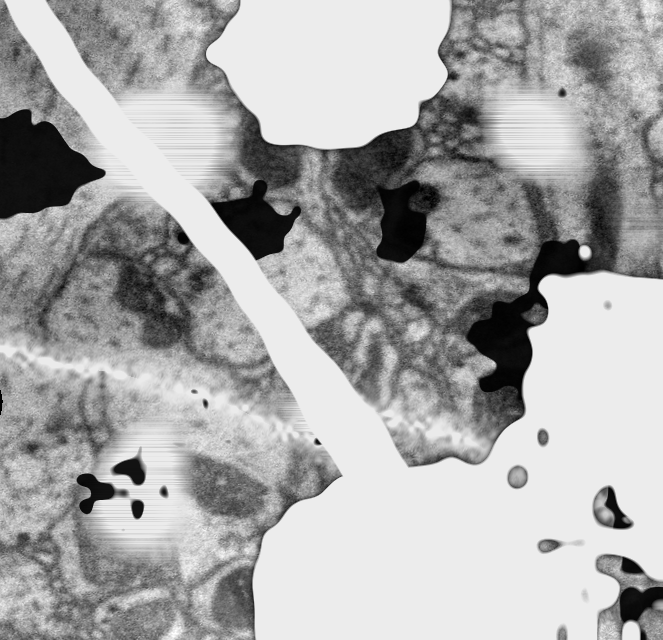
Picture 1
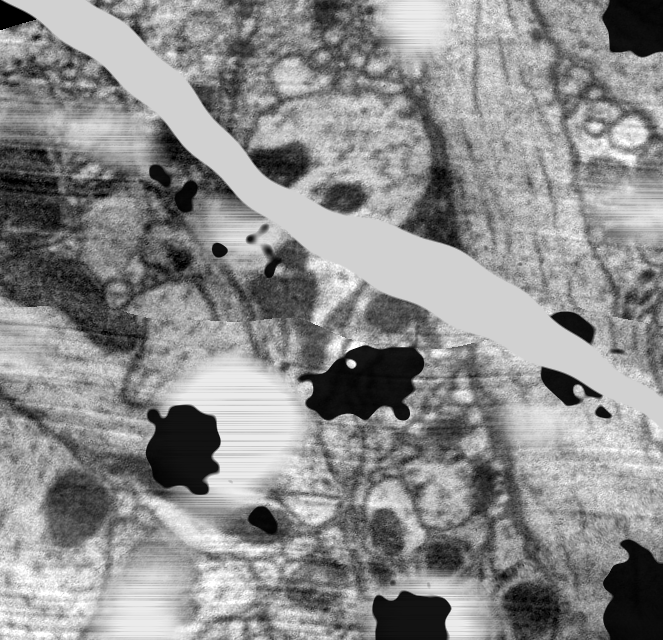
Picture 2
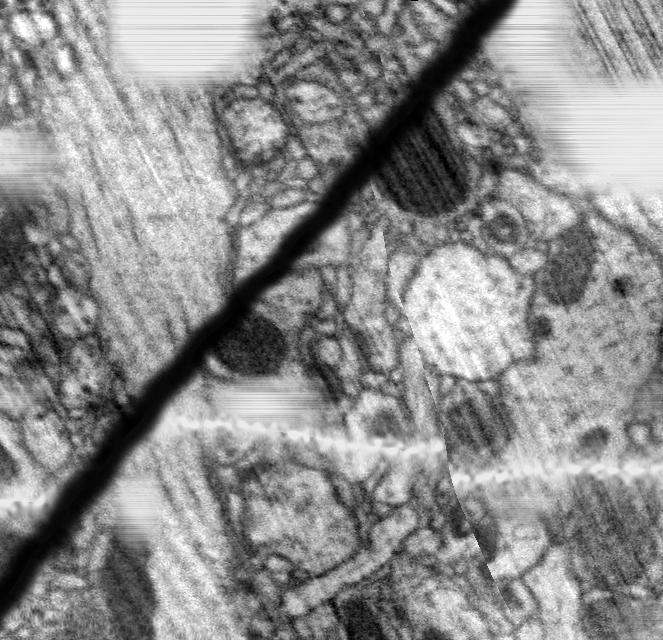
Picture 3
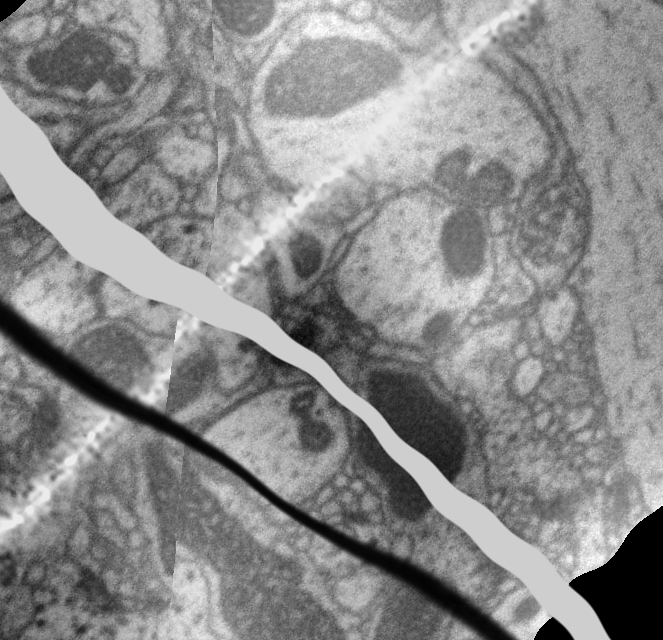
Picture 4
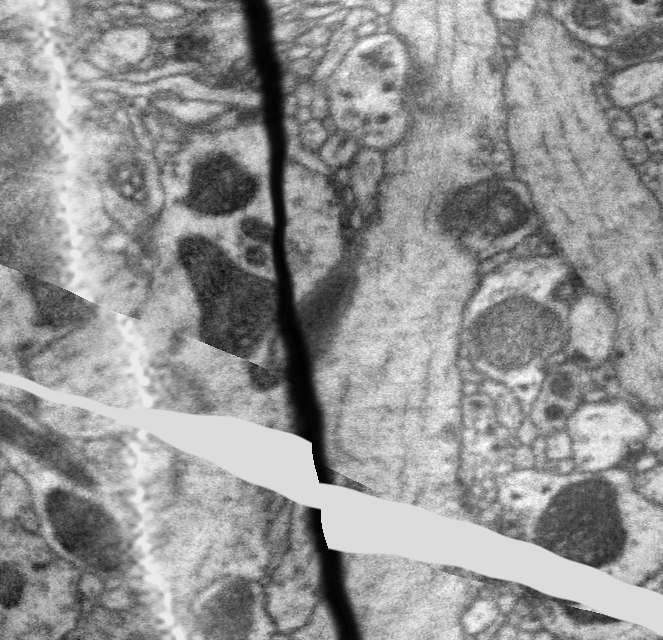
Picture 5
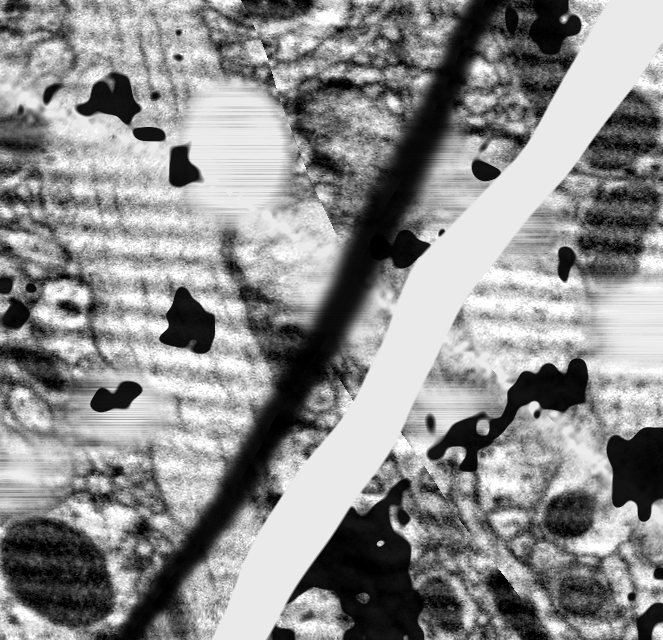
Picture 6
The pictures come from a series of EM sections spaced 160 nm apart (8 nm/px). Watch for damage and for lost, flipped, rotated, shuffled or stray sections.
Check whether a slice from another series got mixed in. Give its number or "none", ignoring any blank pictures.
none

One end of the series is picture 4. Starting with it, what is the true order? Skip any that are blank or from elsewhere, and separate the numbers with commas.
4, 1, 3, 6, 2, 5

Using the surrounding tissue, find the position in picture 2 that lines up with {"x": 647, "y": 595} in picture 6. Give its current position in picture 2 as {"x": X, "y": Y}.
{"x": 262, "y": 616}

